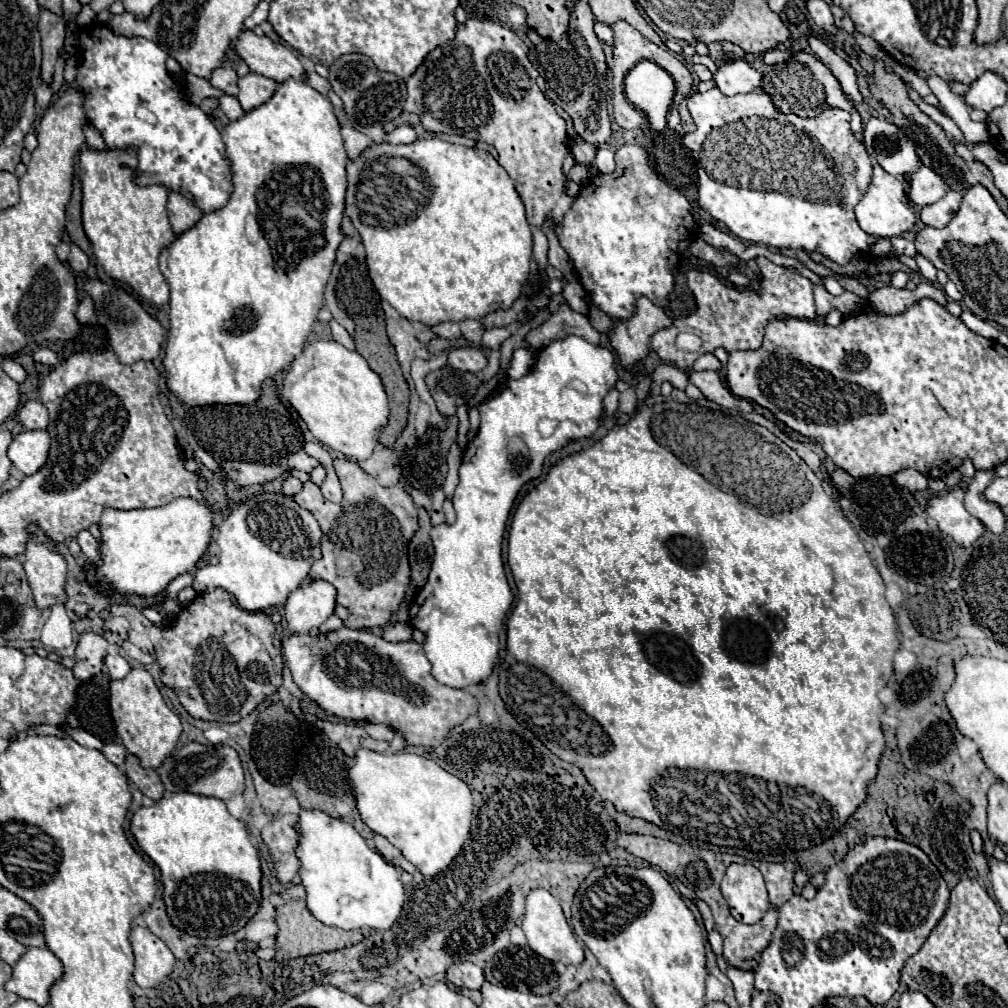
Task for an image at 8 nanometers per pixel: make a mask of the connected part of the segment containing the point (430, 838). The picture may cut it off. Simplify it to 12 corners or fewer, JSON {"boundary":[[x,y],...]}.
{"boundary":[[362,748],[362,820],[424,876],[470,838],[466,782],[430,758]]}

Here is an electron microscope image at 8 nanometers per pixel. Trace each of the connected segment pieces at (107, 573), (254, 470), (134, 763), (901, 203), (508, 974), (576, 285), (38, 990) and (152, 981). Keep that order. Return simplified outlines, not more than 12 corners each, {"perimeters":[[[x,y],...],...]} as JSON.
{"perimeters":[[[176,498],[102,516],[104,584],[154,596],[208,550],[218,514]],[[224,462],[238,486],[266,484],[290,470],[278,464]],[[126,756],[126,776],[144,796],[160,800],[164,784],[156,770]],[[874,164],[856,206],[864,232],[892,238],[916,224],[904,184]],[[530,946],[492,958],[484,976],[526,994],[558,988],[554,964]],[[567,282],[562,294],[572,310],[588,314],[586,291]],[[28,948],[6,988],[46,1006],[62,962],[48,948]],[[134,926],[134,980],[158,988],[174,970],[172,950],[148,928]]]}

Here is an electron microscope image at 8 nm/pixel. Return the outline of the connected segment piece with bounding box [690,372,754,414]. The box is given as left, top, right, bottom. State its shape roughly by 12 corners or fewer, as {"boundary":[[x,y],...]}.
{"boundary":[[690,372],[690,382],[708,400],[744,414],[754,410],[734,396],[716,372]]}

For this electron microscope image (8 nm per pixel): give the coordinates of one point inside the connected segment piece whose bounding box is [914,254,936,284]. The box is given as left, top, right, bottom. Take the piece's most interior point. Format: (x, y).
(926, 267)

